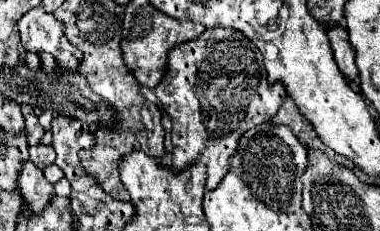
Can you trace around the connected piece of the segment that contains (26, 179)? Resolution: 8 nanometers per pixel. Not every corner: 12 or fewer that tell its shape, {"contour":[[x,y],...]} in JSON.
{"contour":[[32,161],[18,185],[36,215],[48,207],[54,187]]}

